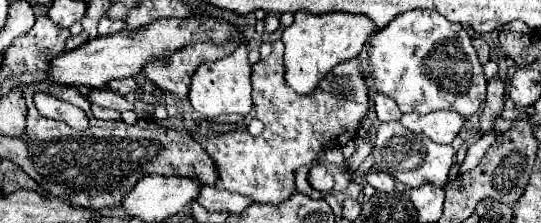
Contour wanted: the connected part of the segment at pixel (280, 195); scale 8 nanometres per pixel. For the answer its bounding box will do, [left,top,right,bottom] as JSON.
[191,40,369,204]

